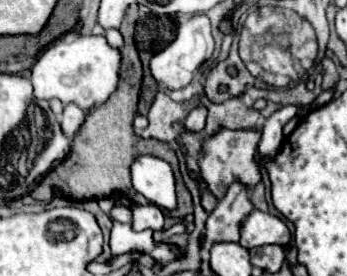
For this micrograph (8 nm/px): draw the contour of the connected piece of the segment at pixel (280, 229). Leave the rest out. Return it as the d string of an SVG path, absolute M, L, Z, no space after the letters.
M251 211L241 223L239 245L247 249L261 245L287 245L289 241L291 241L291 233L287 225L271 213Z

